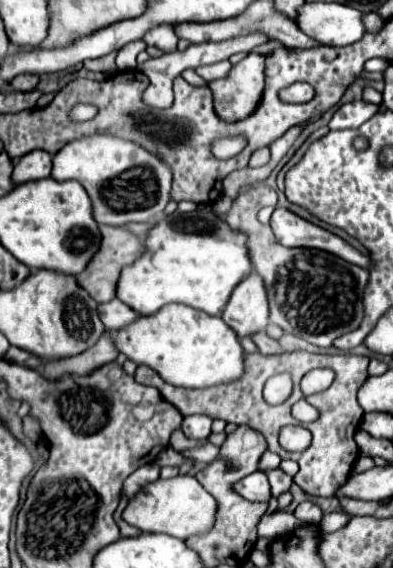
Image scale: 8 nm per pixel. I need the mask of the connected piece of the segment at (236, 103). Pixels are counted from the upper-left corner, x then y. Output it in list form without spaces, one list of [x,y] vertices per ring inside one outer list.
[[[248,54],[230,68],[226,78],[212,80],[214,110],[226,122],[236,122],[254,112],[264,90],[264,56]]]

